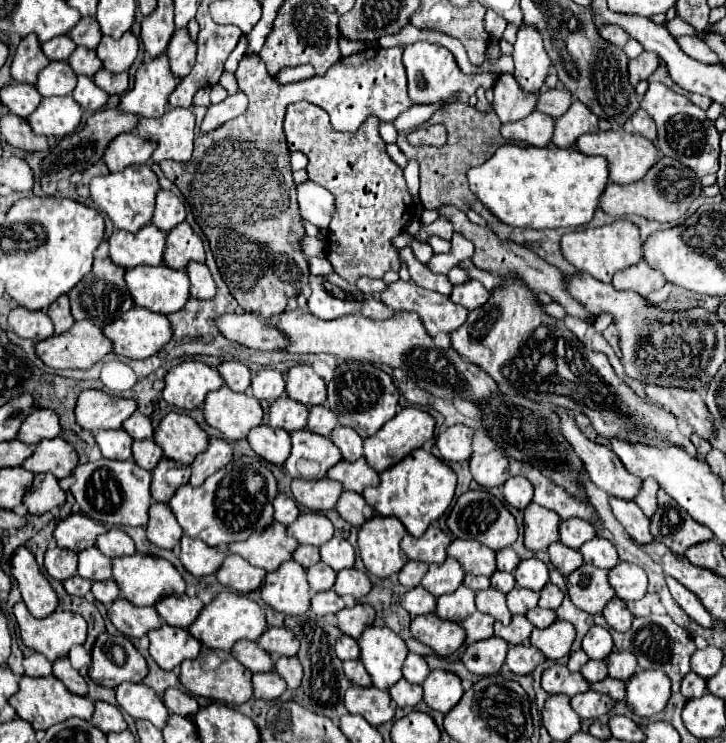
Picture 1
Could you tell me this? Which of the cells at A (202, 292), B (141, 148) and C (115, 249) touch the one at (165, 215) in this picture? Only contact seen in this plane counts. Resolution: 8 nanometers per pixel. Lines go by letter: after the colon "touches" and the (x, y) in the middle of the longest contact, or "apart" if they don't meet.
A: apart
B: apart
C: touches (158, 228)

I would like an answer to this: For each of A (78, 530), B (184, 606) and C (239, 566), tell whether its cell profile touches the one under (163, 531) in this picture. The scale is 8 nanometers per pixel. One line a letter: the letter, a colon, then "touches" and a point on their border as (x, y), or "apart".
A: apart
B: apart
C: apart

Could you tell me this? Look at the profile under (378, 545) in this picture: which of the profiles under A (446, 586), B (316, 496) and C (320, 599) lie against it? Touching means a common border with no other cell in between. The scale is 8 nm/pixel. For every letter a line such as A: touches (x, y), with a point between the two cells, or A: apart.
A: apart
B: apart
C: apart

